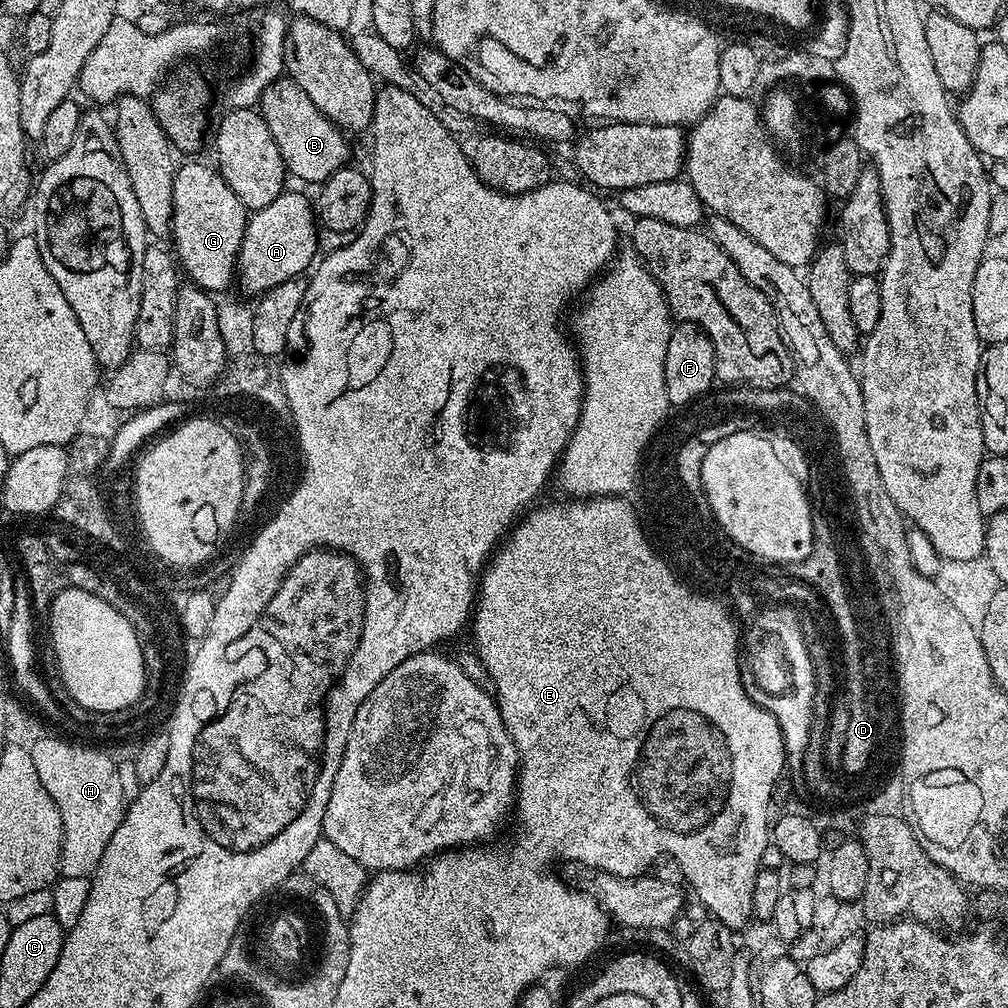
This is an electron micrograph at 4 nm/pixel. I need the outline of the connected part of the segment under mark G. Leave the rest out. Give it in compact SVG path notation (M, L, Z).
M184 163L177 167L172 187L170 240L176 243L174 256L183 275L188 275L195 287L203 288L209 294L217 294L231 284L233 287L236 259L249 215L248 209L238 202L238 194L226 186L215 167Z

